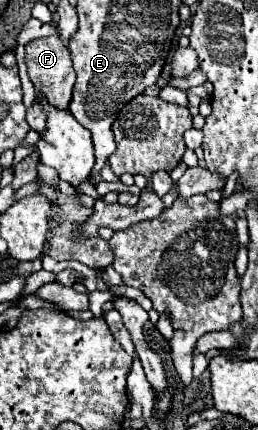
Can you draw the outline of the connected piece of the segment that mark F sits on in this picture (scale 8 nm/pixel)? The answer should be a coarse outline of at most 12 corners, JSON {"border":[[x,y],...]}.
{"border":[[59,37],[27,43],[27,71],[51,105],[67,109],[75,83]]}

